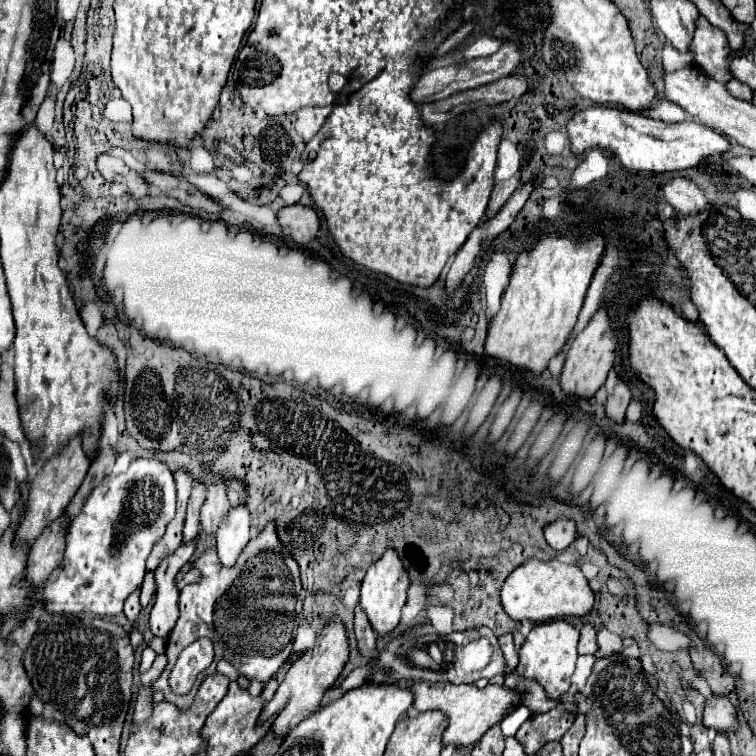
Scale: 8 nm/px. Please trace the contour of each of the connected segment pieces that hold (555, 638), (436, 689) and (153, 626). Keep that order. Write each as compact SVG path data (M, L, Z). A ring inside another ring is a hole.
M566 620L536 624L520 648L520 662L516 666L516 672L524 678L538 680L544 686L546 694L552 700L558 700L570 688L570 676L574 672L574 664L578 658L576 644L578 644L578 630Z
M418 682L412 684L414 690L414 710L418 712L426 712L426 710L442 710L448 718L450 718L450 726L444 732L444 744L458 744L458 746L472 746L480 740L480 736L484 736L486 730L490 730L492 726L500 724L504 720L504 716L518 708L522 704L522 694L506 688L506 686L496 686L496 684L488 684L486 688L478 690L474 684L450 684L450 682Z
M198 536L190 542L182 542L172 556L166 556L156 568L156 602L150 612L150 630L154 636L168 638L170 630L178 620L178 590L176 590L176 572L192 558L198 544Z

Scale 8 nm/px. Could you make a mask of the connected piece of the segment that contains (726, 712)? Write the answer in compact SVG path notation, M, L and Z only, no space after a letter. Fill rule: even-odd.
M714 694L704 704L702 722L708 728L716 728L718 732L730 734L736 730L736 708L732 706L732 702L726 696Z

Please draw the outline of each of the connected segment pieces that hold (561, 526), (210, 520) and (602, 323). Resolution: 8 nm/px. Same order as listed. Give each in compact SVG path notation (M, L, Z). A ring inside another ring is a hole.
M556 520L544 528L544 536L554 550L564 550L576 540L576 526L572 520Z
M222 478L222 482L208 486L208 498L202 504L202 512L200 512L200 524L202 524L202 528L208 534L216 532L216 528L218 528L222 516L228 512L228 508L230 508L228 488L226 488L224 478Z
M600 306L596 310L596 314L588 320L586 328L574 338L570 350L568 350L568 358L560 376L560 386L566 394L570 396L582 396L582 398L590 398L596 394L596 390L604 384L610 368L614 366L614 356L616 356L616 332L612 328L612 318L608 314L606 306Z

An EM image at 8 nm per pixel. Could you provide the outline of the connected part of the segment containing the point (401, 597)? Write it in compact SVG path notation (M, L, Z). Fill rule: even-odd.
M386 548L384 554L368 568L368 572L362 580L362 596L360 596L360 604L366 610L368 620L376 634L380 634L380 636L388 634L398 626L400 610L406 604L408 586L410 586L410 576L408 576L408 570L404 568L400 556L396 554L394 548Z

